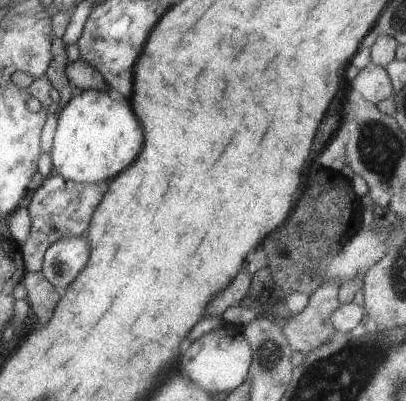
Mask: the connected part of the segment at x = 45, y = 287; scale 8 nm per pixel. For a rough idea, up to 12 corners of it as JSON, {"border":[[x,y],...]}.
{"border":[[42,271],[26,272],[26,300],[47,325],[59,290]]}

